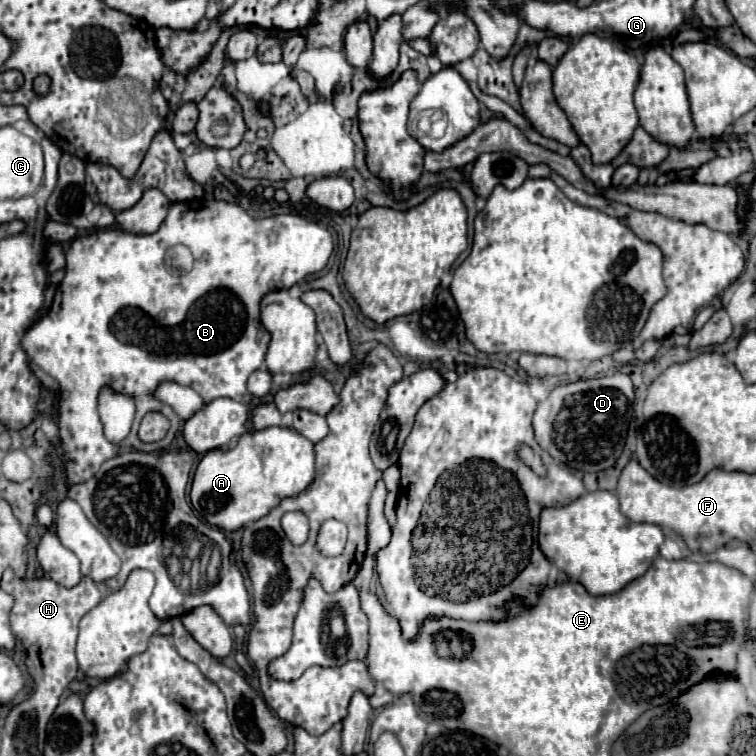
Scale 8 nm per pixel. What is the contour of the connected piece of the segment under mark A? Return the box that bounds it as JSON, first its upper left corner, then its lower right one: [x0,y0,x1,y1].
[191,427,314,533]

